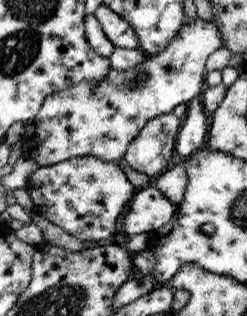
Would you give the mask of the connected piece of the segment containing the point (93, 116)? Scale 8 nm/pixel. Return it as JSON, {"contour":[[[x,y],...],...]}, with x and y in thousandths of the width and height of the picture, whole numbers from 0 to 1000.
{"contour":[[[802,54],[777,79],[757,66],[729,104],[652,171],[587,177],[575,199],[510,222],[466,228],[457,218],[397,263],[324,263],[283,272],[247,294],[223,294],[182,313],[166,351],[134,380],[101,386],[101,424],[77,443],[85,494],[134,506],[158,528],[227,522],[300,497],[381,491],[437,509],[490,506],[538,437],[571,418],[623,370],[688,361],[721,329],[757,329],[785,304],[834,278],[830,206],[842,184],[883,158],[915,152],[915,120],[899,114],[891,82],[862,63],[822,66]]]}

